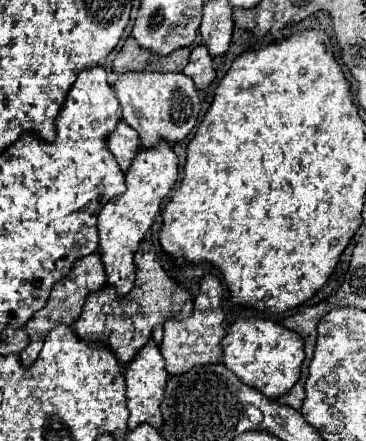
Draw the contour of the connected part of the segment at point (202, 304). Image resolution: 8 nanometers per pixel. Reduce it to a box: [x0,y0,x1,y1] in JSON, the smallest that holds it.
[161,273,225,375]

